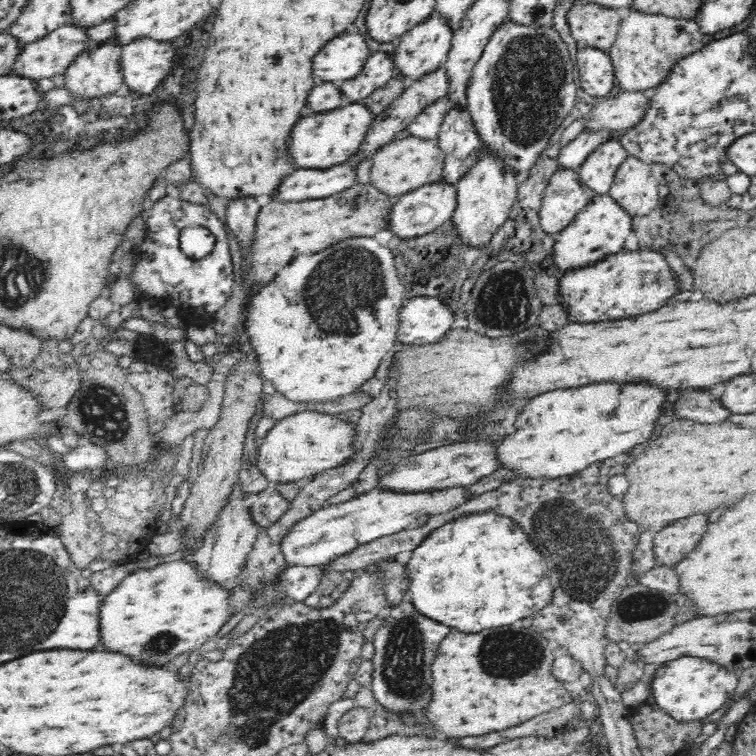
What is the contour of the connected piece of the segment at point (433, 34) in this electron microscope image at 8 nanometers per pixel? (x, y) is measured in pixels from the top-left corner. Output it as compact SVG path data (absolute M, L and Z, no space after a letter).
M434 9L427 20L420 21L420 24L407 30L396 42L393 53L396 64L395 72L402 73L404 78L412 82L427 72L436 70L440 65L444 65L452 49L451 43L455 29L450 25L448 18Z

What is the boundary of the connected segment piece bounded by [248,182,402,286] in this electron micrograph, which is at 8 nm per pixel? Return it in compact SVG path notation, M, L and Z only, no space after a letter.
M356 183L352 188L328 198L300 202L274 199L260 208L256 218L254 248L250 250L252 284L266 284L298 256L313 256L346 239L372 237L388 231L390 212L402 195L389 195L372 183Z

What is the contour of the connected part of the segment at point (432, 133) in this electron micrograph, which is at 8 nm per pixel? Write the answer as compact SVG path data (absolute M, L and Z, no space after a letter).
M445 99L427 105L427 108L420 112L412 120L411 124L407 126L408 134L420 137L421 139L438 137L448 110L449 105Z

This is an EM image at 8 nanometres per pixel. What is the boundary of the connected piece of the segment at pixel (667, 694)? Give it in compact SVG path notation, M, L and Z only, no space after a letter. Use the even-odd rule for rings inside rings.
M681 656L664 661L652 677L649 701L665 710L677 721L704 720L712 712L720 710L738 686L739 673L695 656Z

